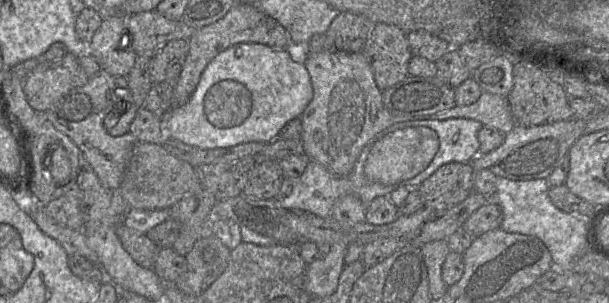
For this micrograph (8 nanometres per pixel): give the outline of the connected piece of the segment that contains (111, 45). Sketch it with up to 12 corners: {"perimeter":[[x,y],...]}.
{"perimeter":[[104,17],[88,52],[112,76],[138,57],[125,17]]}

